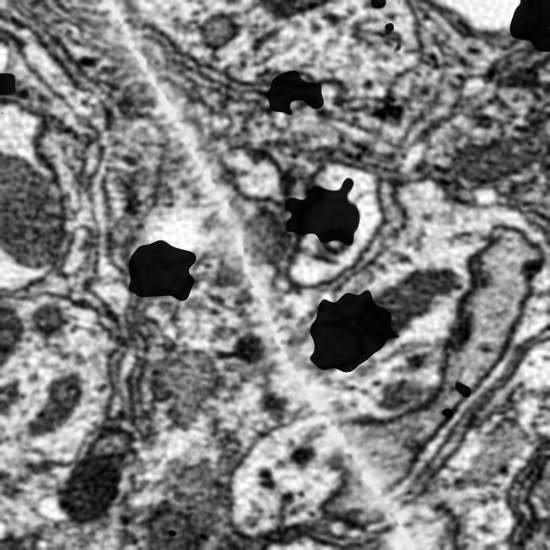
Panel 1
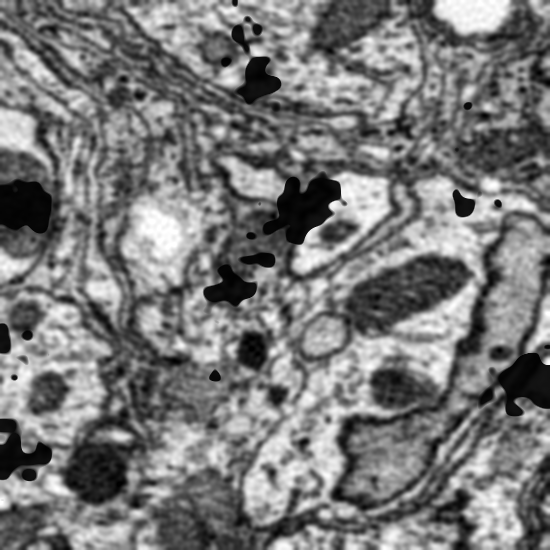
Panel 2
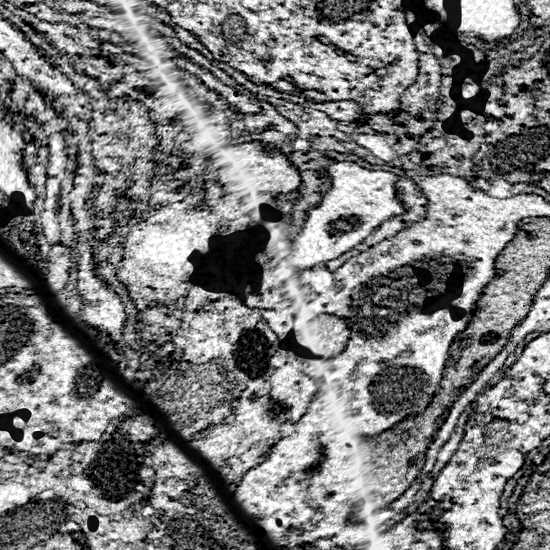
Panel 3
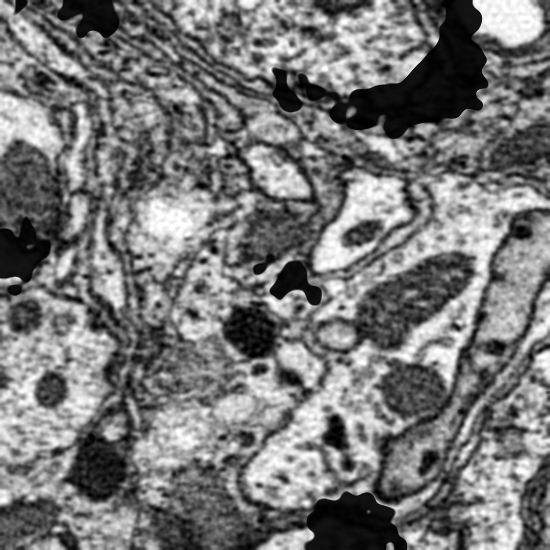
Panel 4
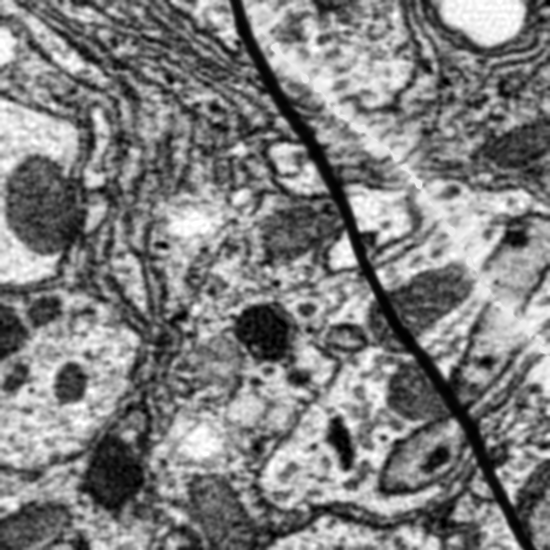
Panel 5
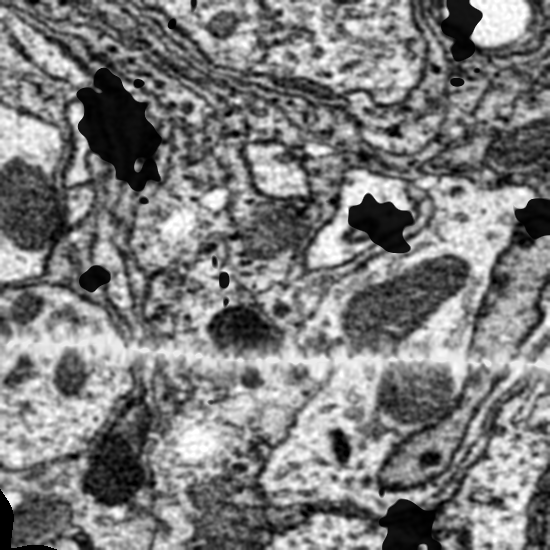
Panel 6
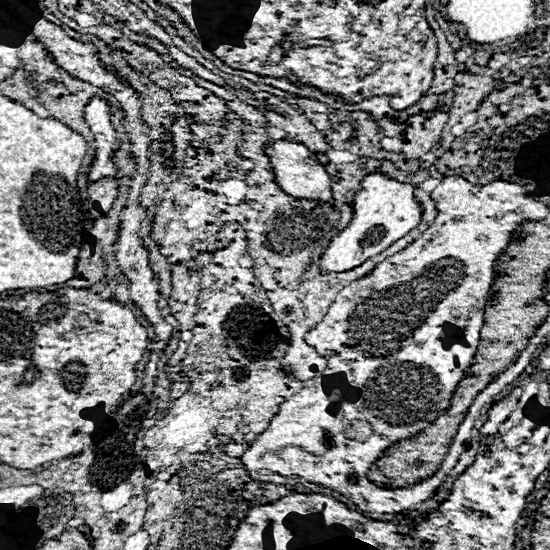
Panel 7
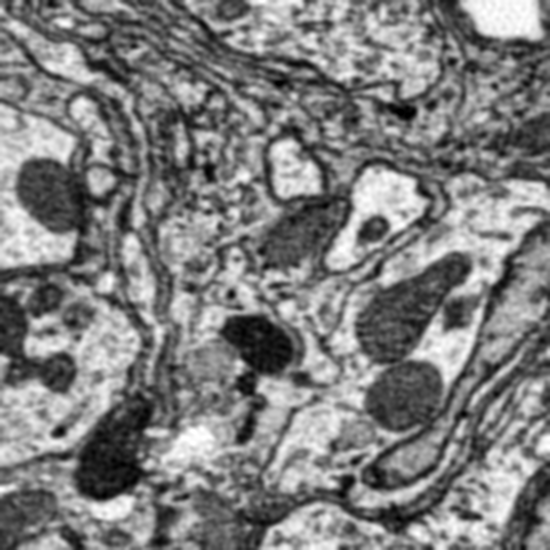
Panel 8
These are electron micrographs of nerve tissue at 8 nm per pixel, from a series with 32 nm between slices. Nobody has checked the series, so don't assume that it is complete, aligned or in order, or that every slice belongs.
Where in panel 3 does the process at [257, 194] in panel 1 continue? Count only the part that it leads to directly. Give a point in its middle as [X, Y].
[264, 167]

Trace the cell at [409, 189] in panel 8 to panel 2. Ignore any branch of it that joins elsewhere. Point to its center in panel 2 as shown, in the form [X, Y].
[360, 202]

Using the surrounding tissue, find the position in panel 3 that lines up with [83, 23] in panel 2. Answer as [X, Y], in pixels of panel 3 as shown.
[65, 1]

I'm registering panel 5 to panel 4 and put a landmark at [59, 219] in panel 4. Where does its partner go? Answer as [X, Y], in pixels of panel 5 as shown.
[72, 224]

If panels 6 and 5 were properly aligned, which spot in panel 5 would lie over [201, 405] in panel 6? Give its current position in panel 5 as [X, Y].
[207, 404]

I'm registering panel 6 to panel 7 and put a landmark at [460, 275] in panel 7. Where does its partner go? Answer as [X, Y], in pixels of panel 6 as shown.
[461, 277]

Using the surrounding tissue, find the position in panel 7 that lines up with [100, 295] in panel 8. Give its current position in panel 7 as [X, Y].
[107, 300]

